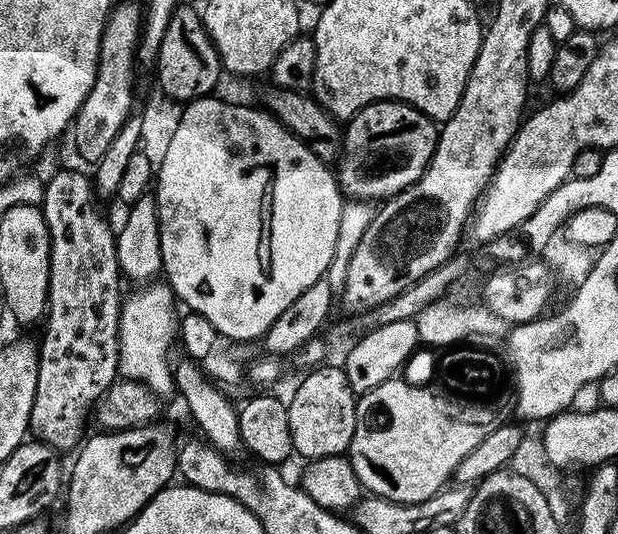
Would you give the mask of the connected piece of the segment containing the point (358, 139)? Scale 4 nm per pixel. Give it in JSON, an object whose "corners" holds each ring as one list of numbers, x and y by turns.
{"corners":[[376,100,359,109,343,128,339,157,342,164,335,172,342,193,370,202,384,202,391,196,398,196,429,168,438,135,439,128,434,121,400,100]]}

